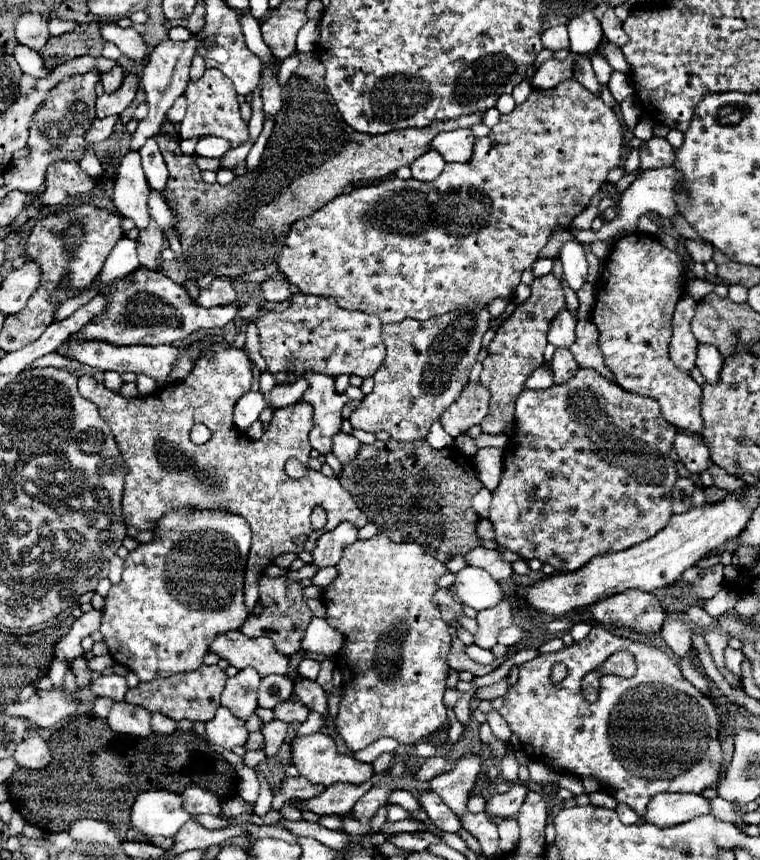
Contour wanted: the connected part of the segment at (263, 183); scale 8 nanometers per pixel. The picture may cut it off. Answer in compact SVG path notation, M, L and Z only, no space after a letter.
M300 54L300 66L298 76L292 76L288 84L282 88L284 104L282 112L278 112L278 120L272 128L272 134L266 144L266 152L262 156L262 162L256 166L254 172L234 178L232 184L220 186L216 184L216 196L184 196L192 192L188 190L194 180L200 182L200 170L194 164L192 156L184 156L178 142L164 132L158 132L154 140L160 146L160 152L166 160L169 179L166 185L166 198L178 204L180 214L180 242L184 250L182 262L162 262L162 274L170 280L184 284L186 280L196 280L202 274L214 274L214 276L226 276L236 278L244 272L252 272L258 268L266 268L268 264L274 264L284 248L286 236L290 226L308 216L312 210L316 210L320 204L330 202L338 194L344 192L346 186L352 186L360 180L376 180L386 178L392 172L396 172L400 166L410 166L416 158L420 158L424 152L428 152L434 136L440 130L456 130L456 128L470 128L476 122L484 118L484 114L466 114L454 120L438 120L426 128L406 128L406 130L394 130L382 136L370 136L362 132L354 132L340 116L338 108L332 104L332 96L326 92L324 86L324 68L320 60L314 54Z

